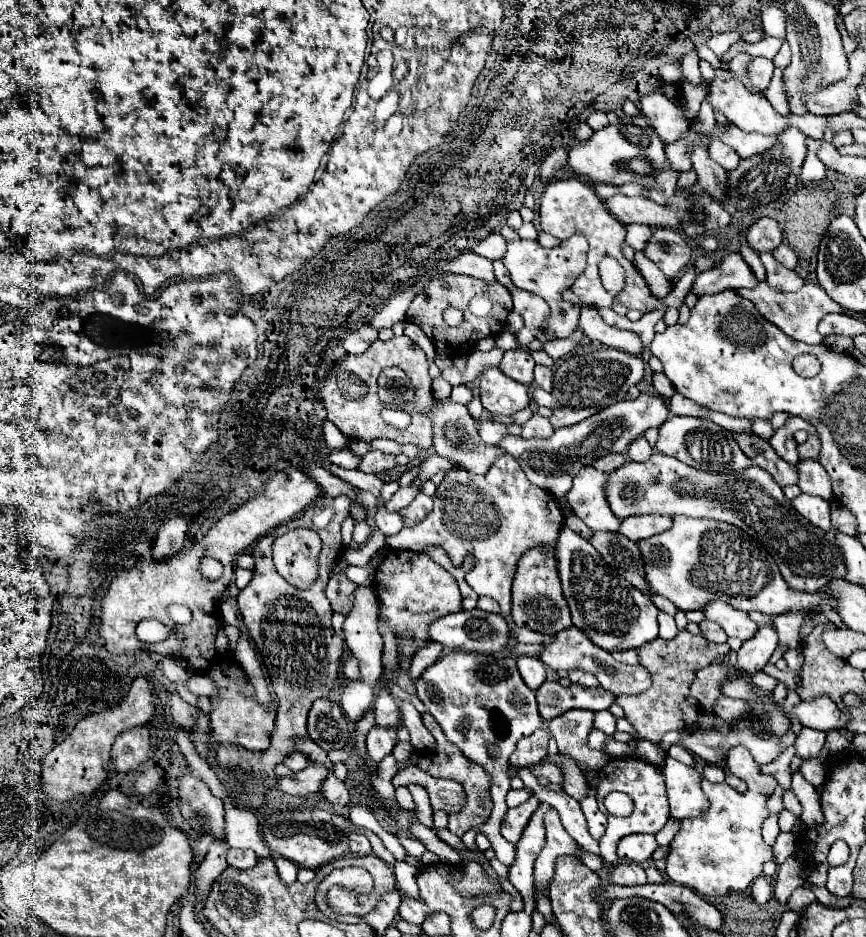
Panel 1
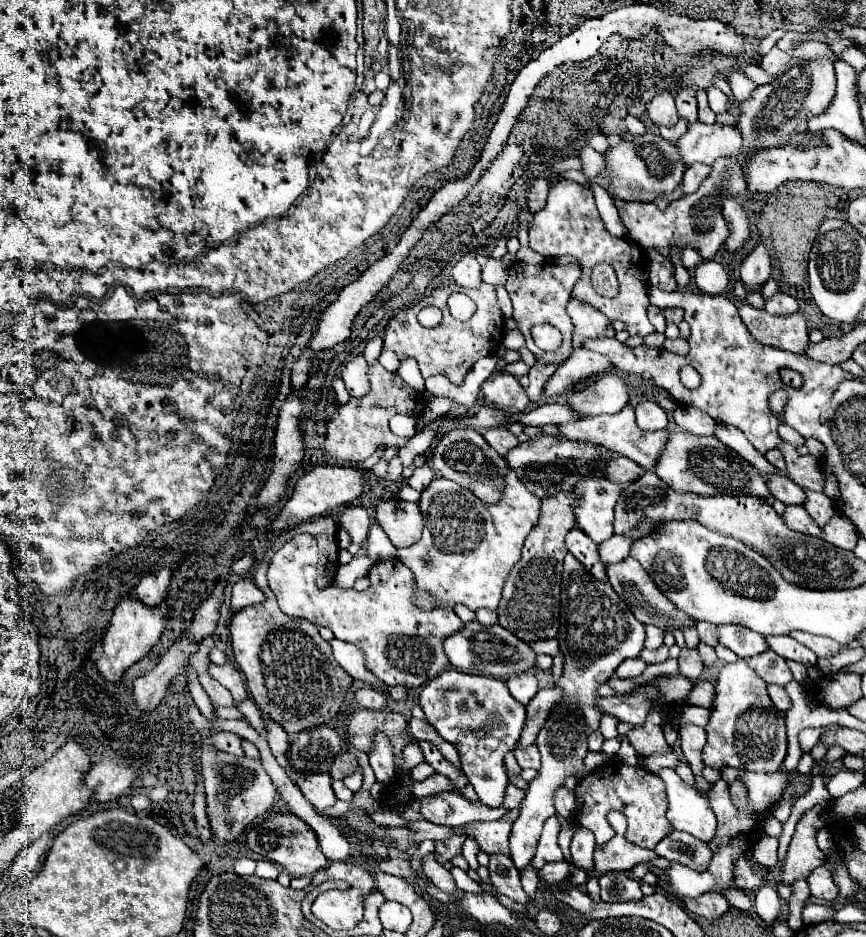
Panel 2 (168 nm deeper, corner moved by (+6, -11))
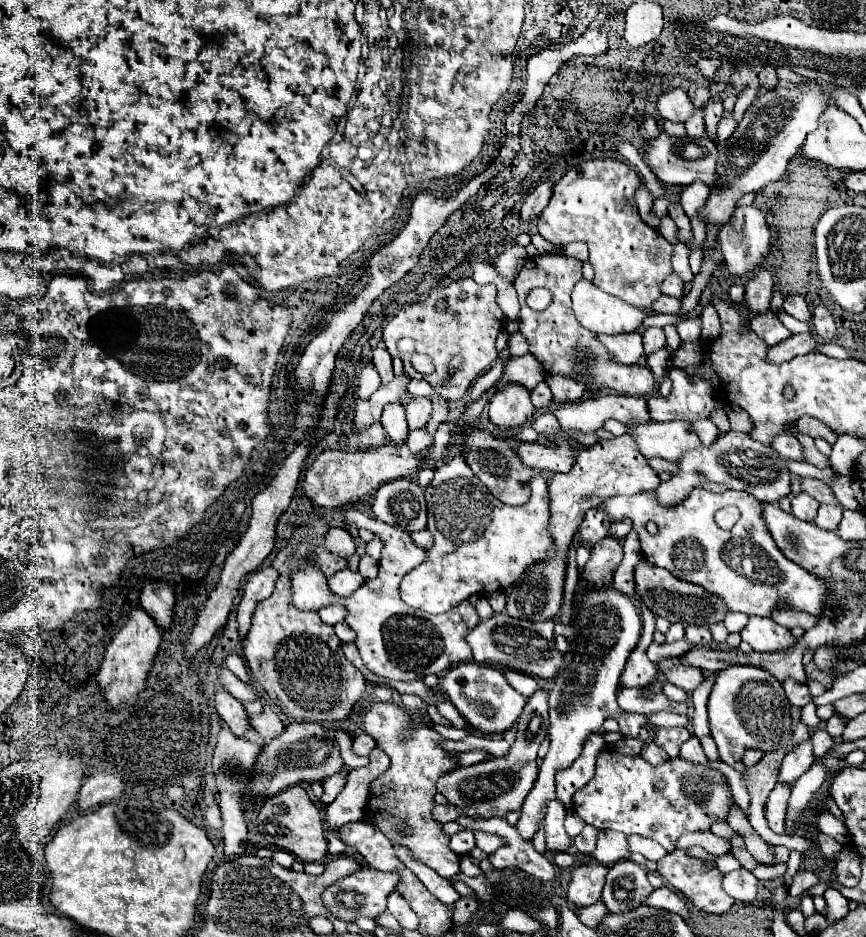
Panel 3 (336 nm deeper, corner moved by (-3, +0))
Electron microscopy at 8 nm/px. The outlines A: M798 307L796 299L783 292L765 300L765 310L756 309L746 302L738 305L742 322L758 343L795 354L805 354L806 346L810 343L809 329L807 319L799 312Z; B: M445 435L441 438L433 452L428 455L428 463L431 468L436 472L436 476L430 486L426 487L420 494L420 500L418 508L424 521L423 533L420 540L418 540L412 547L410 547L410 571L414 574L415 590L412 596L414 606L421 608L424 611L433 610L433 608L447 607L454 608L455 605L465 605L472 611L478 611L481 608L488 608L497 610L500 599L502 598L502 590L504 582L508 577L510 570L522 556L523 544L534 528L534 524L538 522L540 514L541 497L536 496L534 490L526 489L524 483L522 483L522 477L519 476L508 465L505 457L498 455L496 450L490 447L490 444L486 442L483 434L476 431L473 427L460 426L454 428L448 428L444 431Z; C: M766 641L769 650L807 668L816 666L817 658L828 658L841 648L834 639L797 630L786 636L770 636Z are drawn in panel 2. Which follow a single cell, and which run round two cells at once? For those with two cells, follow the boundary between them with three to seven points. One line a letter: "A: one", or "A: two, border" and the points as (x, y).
A: two, border (764, 310), (776, 315), (798, 312)
B: two, border (510, 469), (504, 480), (502, 496), (494, 503), (484, 502), (457, 482), (436, 475)
C: two, border (788, 636), (809, 648), (817, 657)

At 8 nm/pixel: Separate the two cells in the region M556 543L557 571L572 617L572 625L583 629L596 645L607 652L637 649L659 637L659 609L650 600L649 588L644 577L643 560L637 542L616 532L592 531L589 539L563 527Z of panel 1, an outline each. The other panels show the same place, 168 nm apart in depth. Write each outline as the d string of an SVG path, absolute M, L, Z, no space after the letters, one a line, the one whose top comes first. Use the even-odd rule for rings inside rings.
M563 527L556 543L555 558L557 571L562 585L564 599L566 600L572 617L572 625L583 629L596 645L607 652L637 649L659 637L658 614L659 609L650 600L650 594L632 586L628 580L620 576L618 571L609 567L600 553L590 544L589 539Z
M592 531L589 541L609 567L618 571L632 586L649 594L637 542L629 540L617 531Z

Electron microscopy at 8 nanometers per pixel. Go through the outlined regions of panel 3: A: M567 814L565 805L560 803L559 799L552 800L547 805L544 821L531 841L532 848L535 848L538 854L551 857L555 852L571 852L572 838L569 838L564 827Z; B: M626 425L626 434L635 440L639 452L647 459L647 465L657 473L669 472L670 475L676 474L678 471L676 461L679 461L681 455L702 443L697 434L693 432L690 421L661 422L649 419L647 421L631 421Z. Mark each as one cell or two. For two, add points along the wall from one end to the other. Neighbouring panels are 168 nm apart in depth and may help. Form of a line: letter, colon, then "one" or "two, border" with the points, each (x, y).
A: two, border (543, 822), (544, 838), (547, 854)
B: two, border (647, 459), (657, 456), (675, 462)

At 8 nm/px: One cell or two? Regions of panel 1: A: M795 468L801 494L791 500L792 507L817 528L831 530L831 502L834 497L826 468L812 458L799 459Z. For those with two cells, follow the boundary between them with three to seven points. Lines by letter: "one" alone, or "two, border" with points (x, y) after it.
A: two, border (801, 493), (819, 495), (830, 502)

